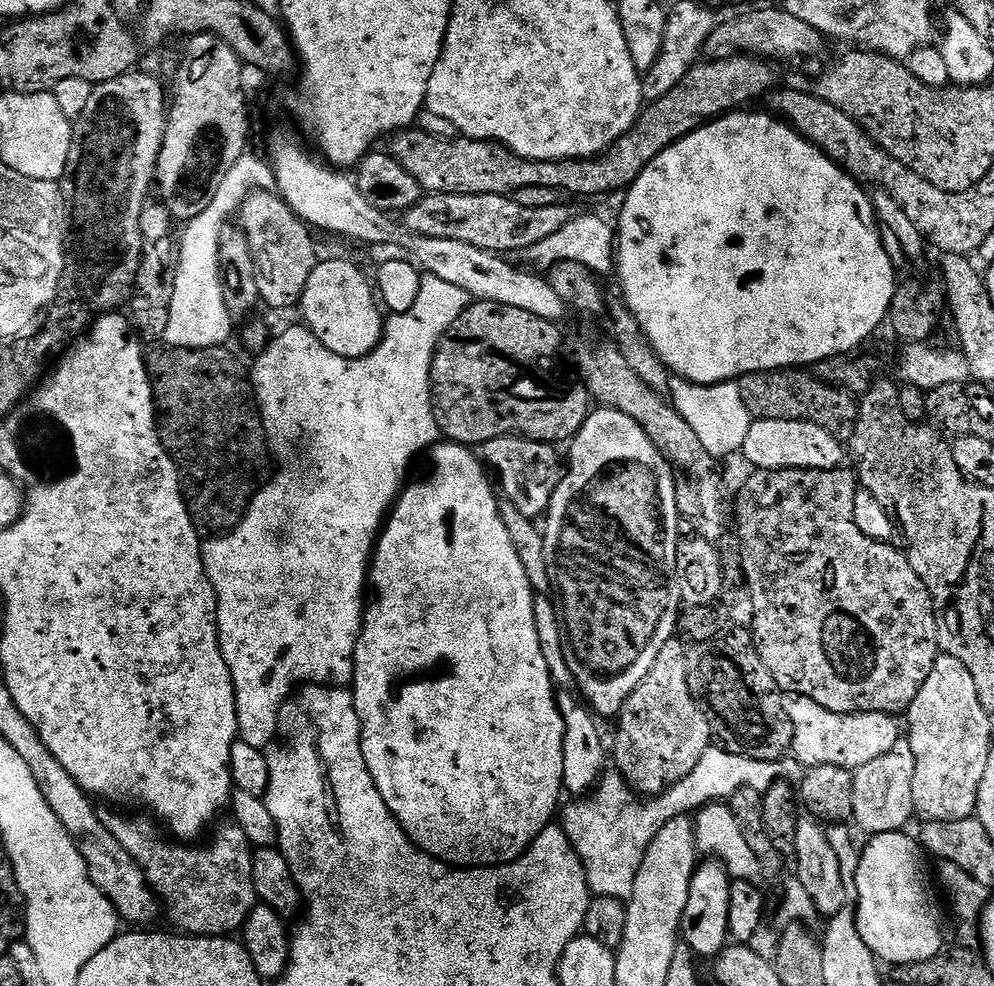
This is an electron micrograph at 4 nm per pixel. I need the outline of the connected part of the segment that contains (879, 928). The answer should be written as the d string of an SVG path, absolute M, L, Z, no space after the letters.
M907 831L883 832L871 837L863 845L856 872L856 888L854 911L858 934L872 951L877 961L885 960L888 966L899 966L910 962L926 962L926 958L934 958L945 951L944 924L940 921L940 908L936 905L936 896L932 893L934 880L930 868L924 865L926 853L918 843L915 835L907 836Z

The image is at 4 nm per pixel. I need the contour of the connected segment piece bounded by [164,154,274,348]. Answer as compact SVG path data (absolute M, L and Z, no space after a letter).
M245 154L230 166L212 194L210 206L198 214L198 218L183 225L184 233L178 236L176 277L170 298L170 316L164 340L173 348L218 348L227 345L234 321L226 310L222 298L222 282L218 266L220 232L237 215L240 203L250 192L273 187L274 173L267 159L259 160L253 154Z

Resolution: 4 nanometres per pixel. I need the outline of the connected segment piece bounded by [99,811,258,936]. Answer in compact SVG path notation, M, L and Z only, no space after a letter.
M101 811L99 815L100 821L102 821L102 823L104 823L106 826L106 830L110 830L110 834L114 834L114 838L116 838L118 842L122 842L122 850L126 850L126 854L133 856L138 867L144 871L144 877L147 878L148 885L152 887L152 891L156 893L157 901L159 901L159 903L162 905L163 915L165 917L168 915L169 918L177 924L175 927L179 929L181 933L190 936L228 936L229 934L239 933L241 929L243 929L246 918L249 916L249 914L252 913L252 909L256 907L258 901L256 899L256 891L254 890L254 878L252 877L252 853L254 849L252 844L246 838L246 834L242 834L242 830L238 825L236 825L236 823L227 822L228 824L222 825L216 833L214 833L215 831L211 833L211 836L213 835L212 841L210 841L209 844L205 846L205 848L196 848L200 846L189 846L187 843L173 842L171 839L168 839L169 841L163 840L163 838L160 837L159 830L155 828L157 825L153 823L151 819L145 818L143 815L120 814L124 816L115 816L114 813L105 811Z

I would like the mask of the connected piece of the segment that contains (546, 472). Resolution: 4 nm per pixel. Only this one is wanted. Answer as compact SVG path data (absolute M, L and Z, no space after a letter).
M521 436L490 438L490 442L478 448L479 459L490 469L503 499L509 500L521 514L530 517L545 515L554 498L554 490L562 475L562 456L556 452L559 451L551 444Z

